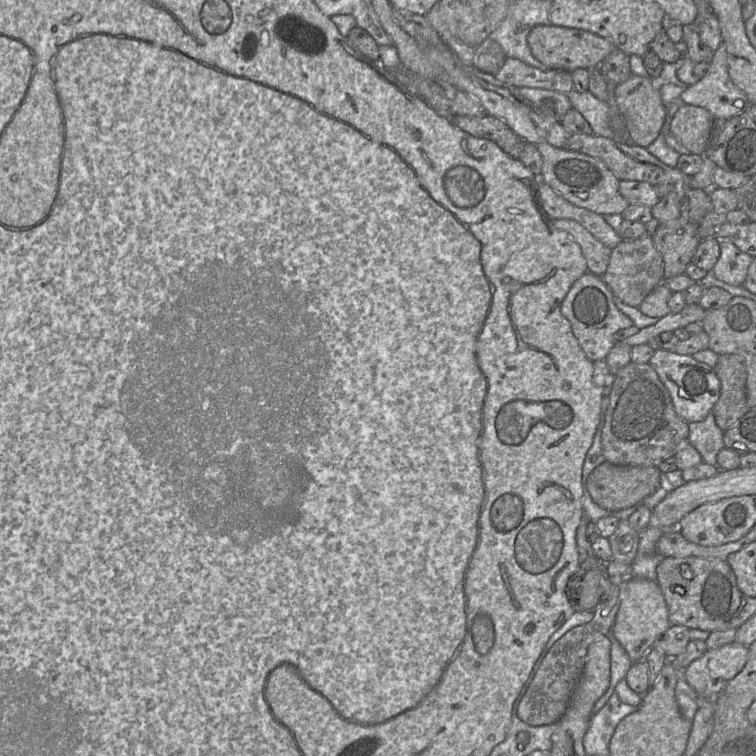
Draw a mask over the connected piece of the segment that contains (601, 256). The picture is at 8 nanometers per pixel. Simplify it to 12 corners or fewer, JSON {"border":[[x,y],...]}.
{"border":[[555,219],[580,246],[588,271],[602,277],[611,250],[579,223]]}

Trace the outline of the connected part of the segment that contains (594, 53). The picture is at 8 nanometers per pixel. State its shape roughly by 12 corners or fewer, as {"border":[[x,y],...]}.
{"border":[[537,25],[527,36],[548,70],[598,68],[616,49],[592,32]]}

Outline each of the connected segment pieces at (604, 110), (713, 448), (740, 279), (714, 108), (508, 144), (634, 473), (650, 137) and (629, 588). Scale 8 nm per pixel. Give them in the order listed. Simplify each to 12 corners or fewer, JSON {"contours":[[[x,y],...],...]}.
{"contours":[[[588,90],[567,96],[595,135],[615,139],[610,109]],[[712,412],[688,423],[688,441],[717,465],[723,435]],[[728,239],[711,270],[720,281],[741,286],[753,257]],[[723,43],[679,99],[732,118],[751,106],[729,76]],[[454,115],[472,136],[495,142],[518,158],[525,141],[497,117]],[[604,461],[587,477],[601,508],[618,511],[652,495],[661,471]],[[631,75],[613,89],[627,137],[646,148],[666,107],[657,79]],[[632,577],[611,633],[632,662],[670,627],[656,581]]]}

